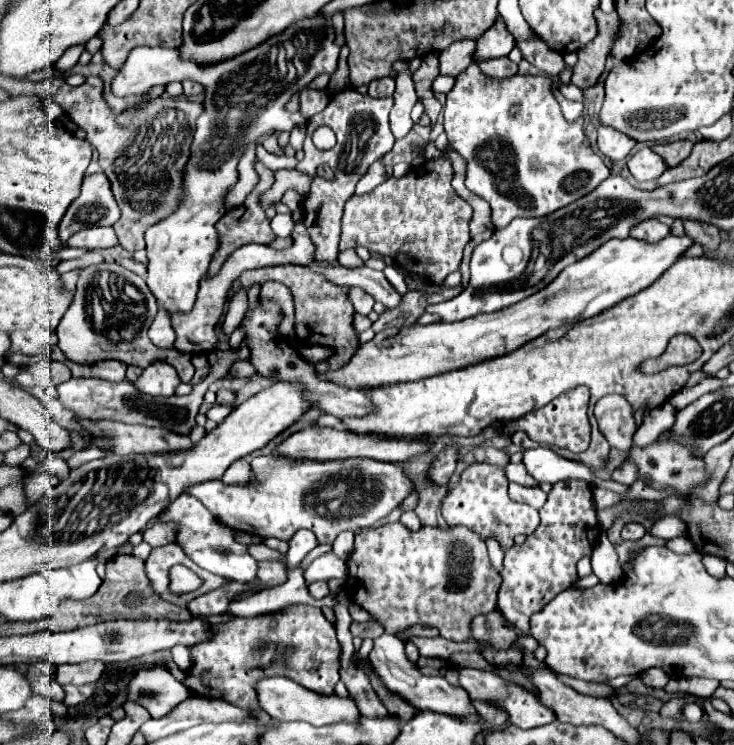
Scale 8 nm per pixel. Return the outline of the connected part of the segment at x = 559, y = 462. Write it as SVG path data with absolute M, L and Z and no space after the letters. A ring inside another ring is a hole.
M547 446L525 450L523 464L527 466L529 474L535 476L539 482L555 484L559 480L571 480L571 478L587 480L587 484L595 482L595 474L591 472L589 466L575 460L567 460Z

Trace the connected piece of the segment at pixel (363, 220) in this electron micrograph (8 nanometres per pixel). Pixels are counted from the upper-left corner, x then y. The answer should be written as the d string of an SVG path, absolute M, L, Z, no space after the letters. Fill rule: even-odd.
M441 156L411 168L403 178L389 178L367 196L351 196L345 206L339 248L365 246L393 260L405 274L417 274L441 286L447 274L459 270L463 248L469 242L471 206L451 188L451 176L451 160Z

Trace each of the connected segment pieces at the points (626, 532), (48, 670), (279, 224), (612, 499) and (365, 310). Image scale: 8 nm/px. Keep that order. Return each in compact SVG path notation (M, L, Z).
M633 520L625 522L625 526L623 526L623 530L621 530L623 540L629 540L629 542L639 540L643 534L645 534L645 526L643 526L641 522L633 522Z
M51 662L29 664L27 680L31 682L31 688L33 688L35 694L43 694L43 696L47 696L51 700L63 702L65 692L59 686L59 682L55 680L55 666Z
M277 214L273 220L271 220L271 230L275 232L277 238L289 238L291 232L293 232L293 214Z
M597 488L597 490L593 490L593 500L595 500L597 508L607 508L607 506L619 503L621 496L611 490Z
M352 287L349 290L349 296L351 296L353 308L355 308L359 314L367 316L367 314L373 310L375 300L361 288Z

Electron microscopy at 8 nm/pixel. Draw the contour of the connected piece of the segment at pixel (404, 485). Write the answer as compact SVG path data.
M261 456L251 462L259 486L225 486L219 480L195 484L187 492L199 498L205 508L223 524L235 530L261 534L289 542L299 528L317 534L321 544L333 544L339 532L369 528L395 510L413 490L405 472L391 464L371 458L351 460L287 460L279 456Z

